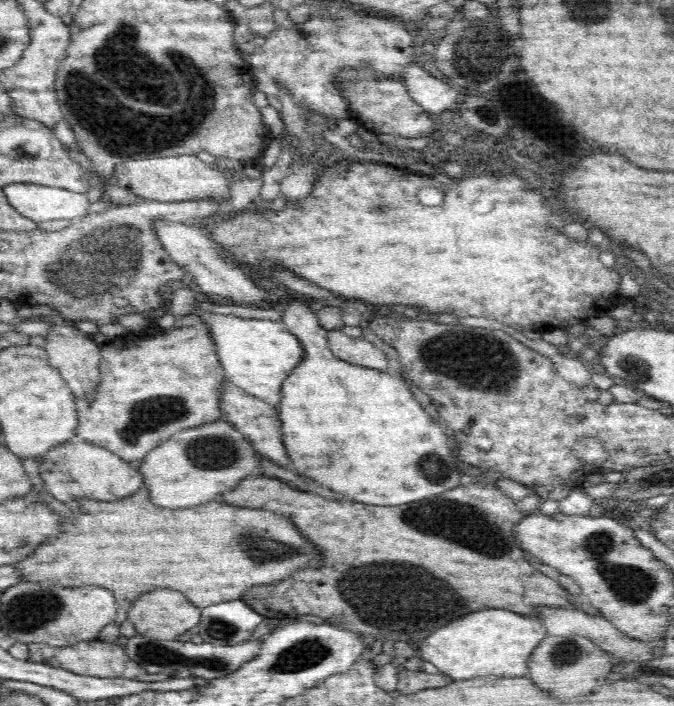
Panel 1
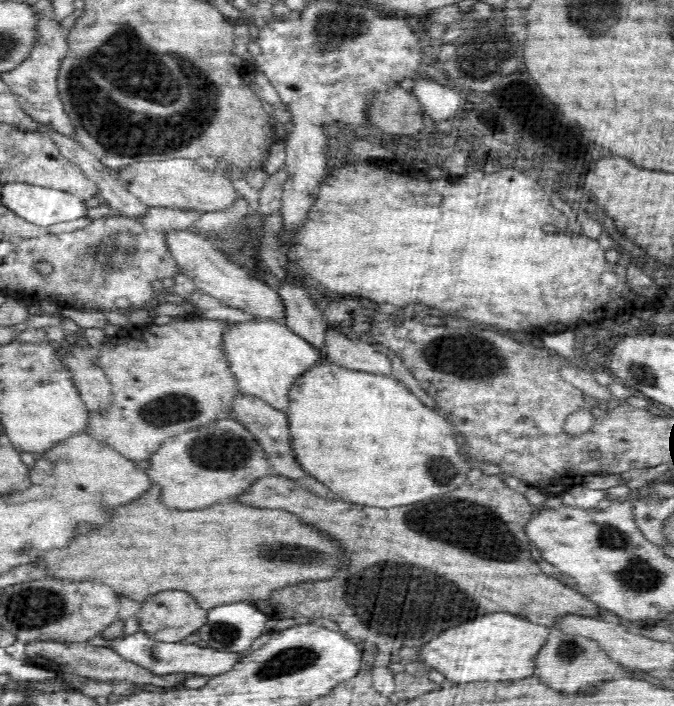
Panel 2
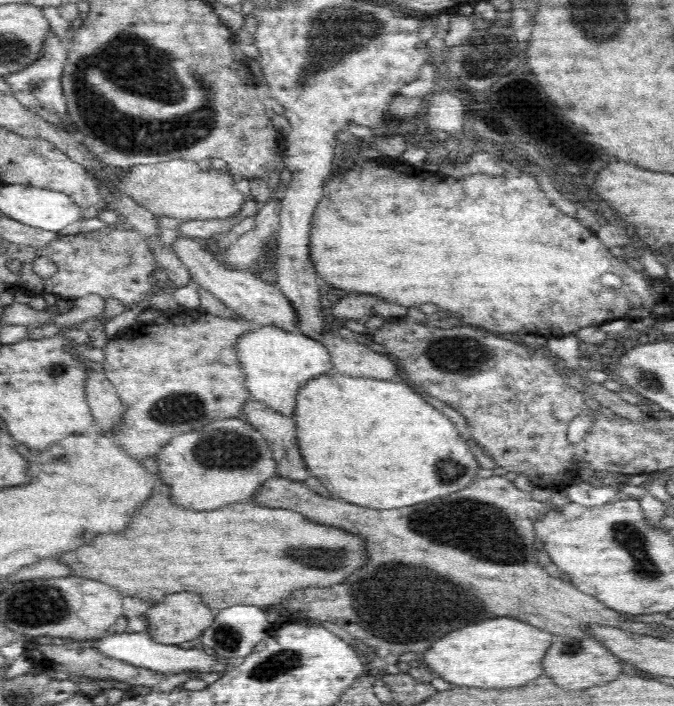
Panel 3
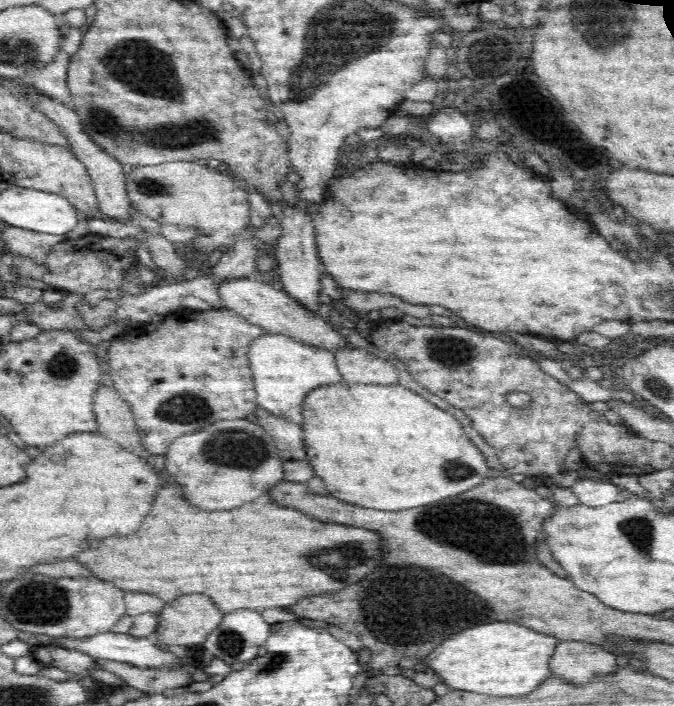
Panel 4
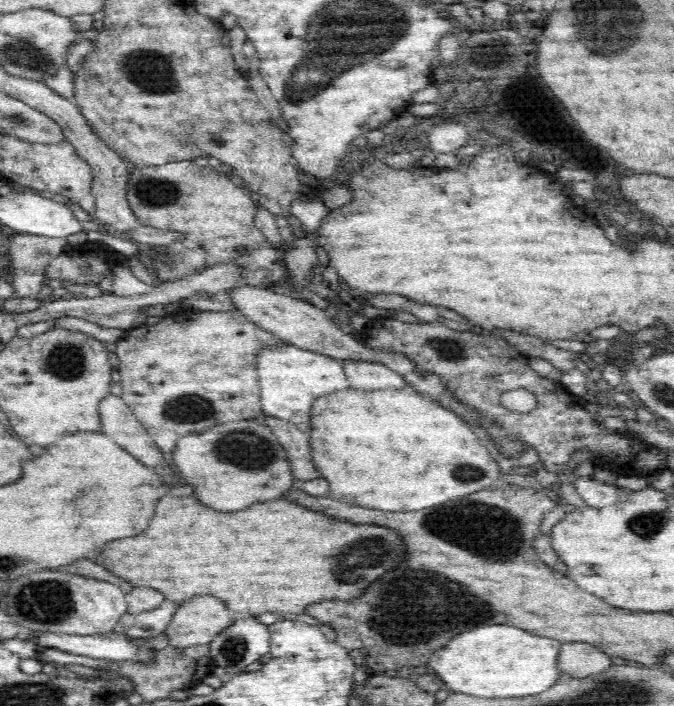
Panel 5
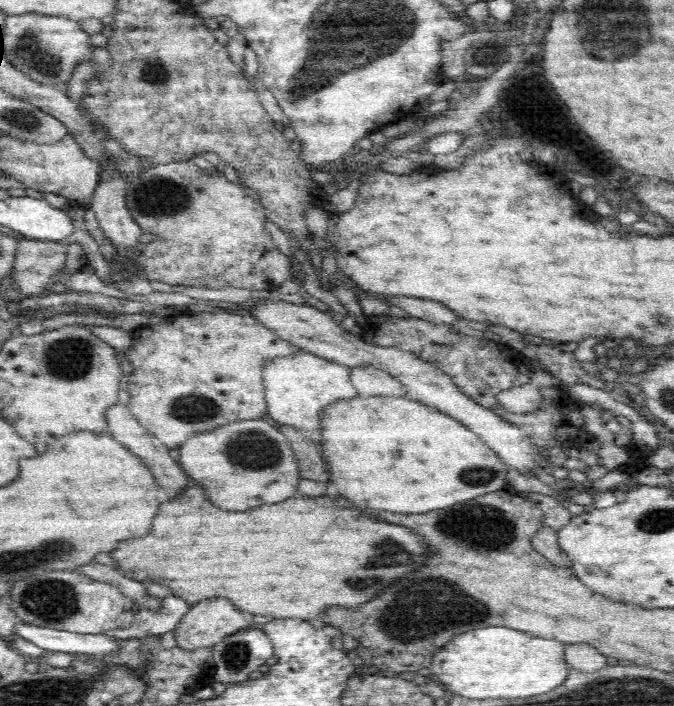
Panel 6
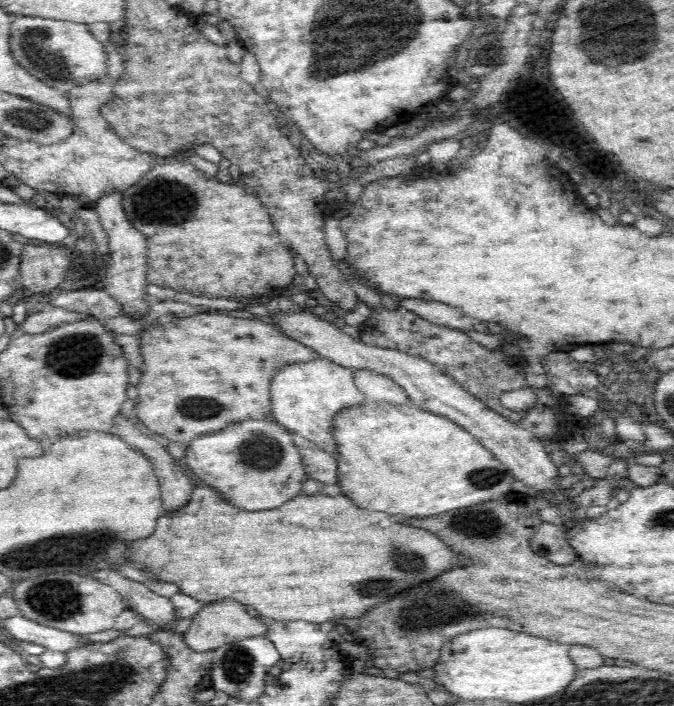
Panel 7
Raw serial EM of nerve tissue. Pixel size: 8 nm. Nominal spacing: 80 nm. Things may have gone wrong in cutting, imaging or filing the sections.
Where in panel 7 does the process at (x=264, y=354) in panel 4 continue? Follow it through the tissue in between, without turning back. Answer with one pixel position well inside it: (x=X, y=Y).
(x=306, y=397)

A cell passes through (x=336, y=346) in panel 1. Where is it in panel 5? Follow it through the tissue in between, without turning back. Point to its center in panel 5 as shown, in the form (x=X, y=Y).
(x=367, y=376)

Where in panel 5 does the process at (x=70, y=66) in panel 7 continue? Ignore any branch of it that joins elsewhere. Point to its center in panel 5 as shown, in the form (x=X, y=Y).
(x=33, y=43)

